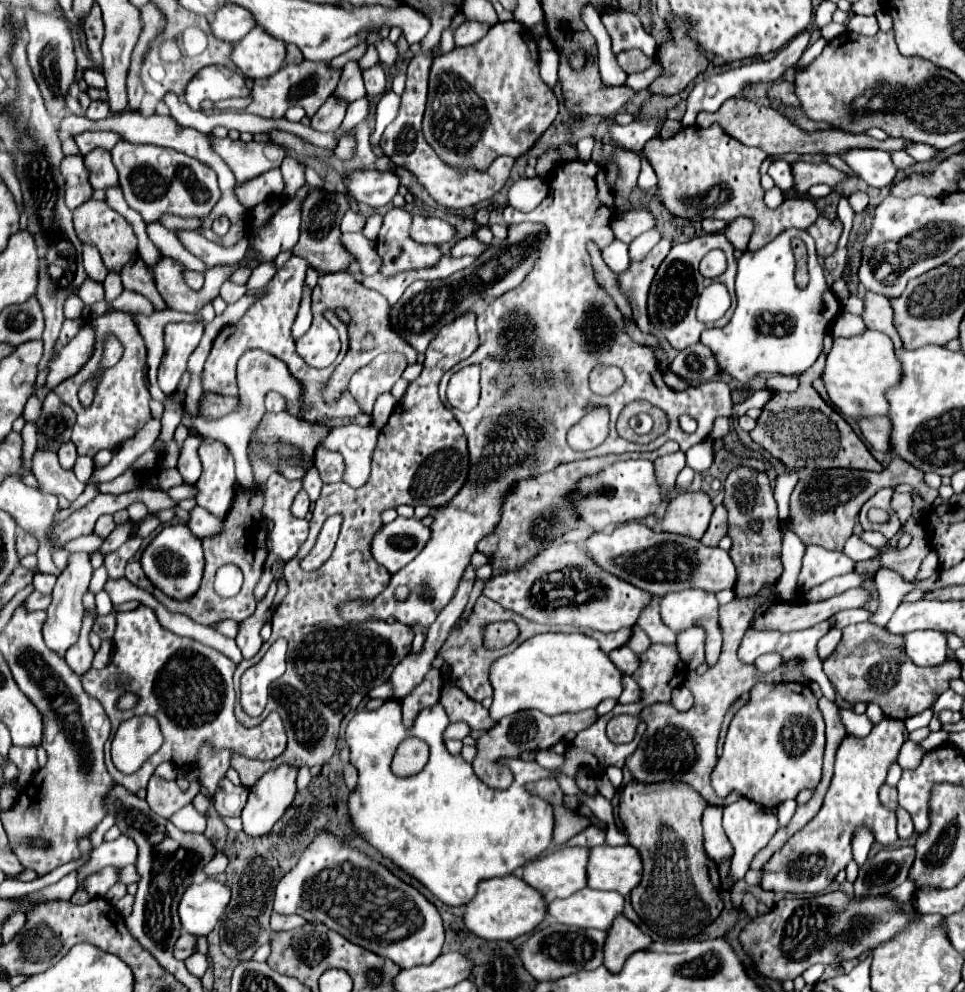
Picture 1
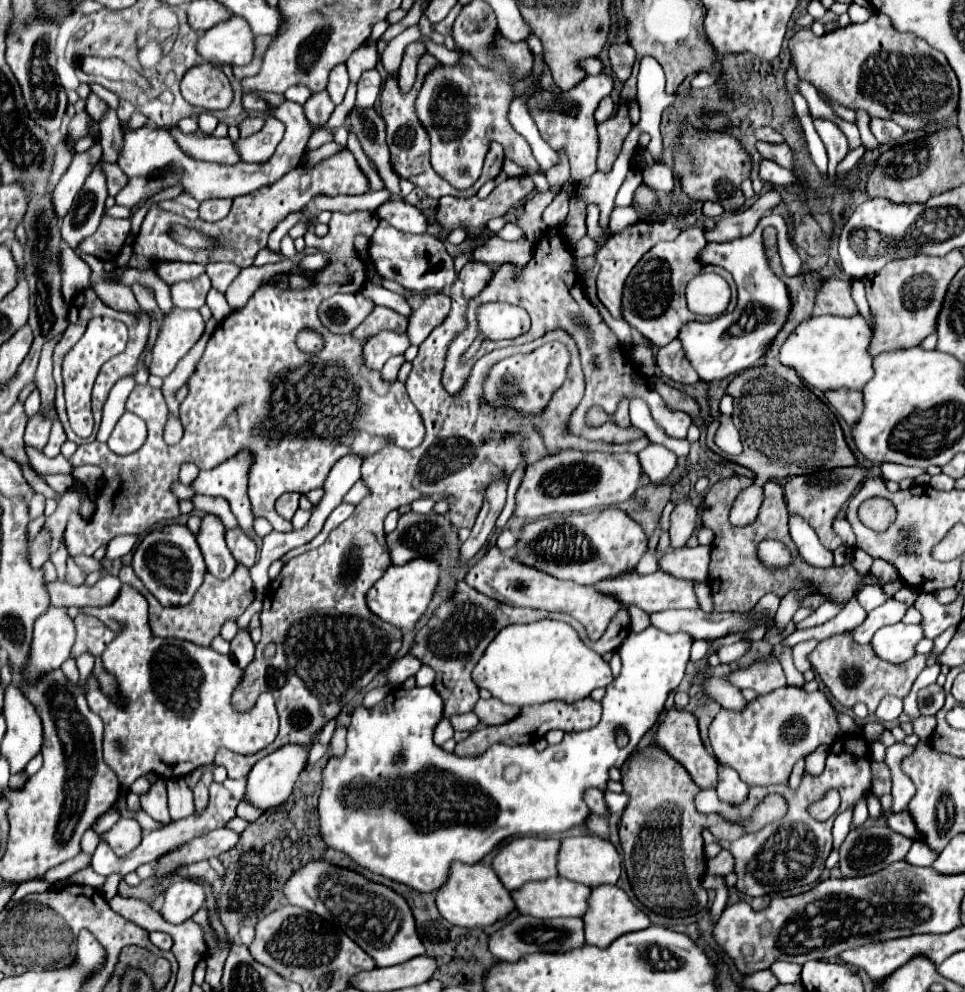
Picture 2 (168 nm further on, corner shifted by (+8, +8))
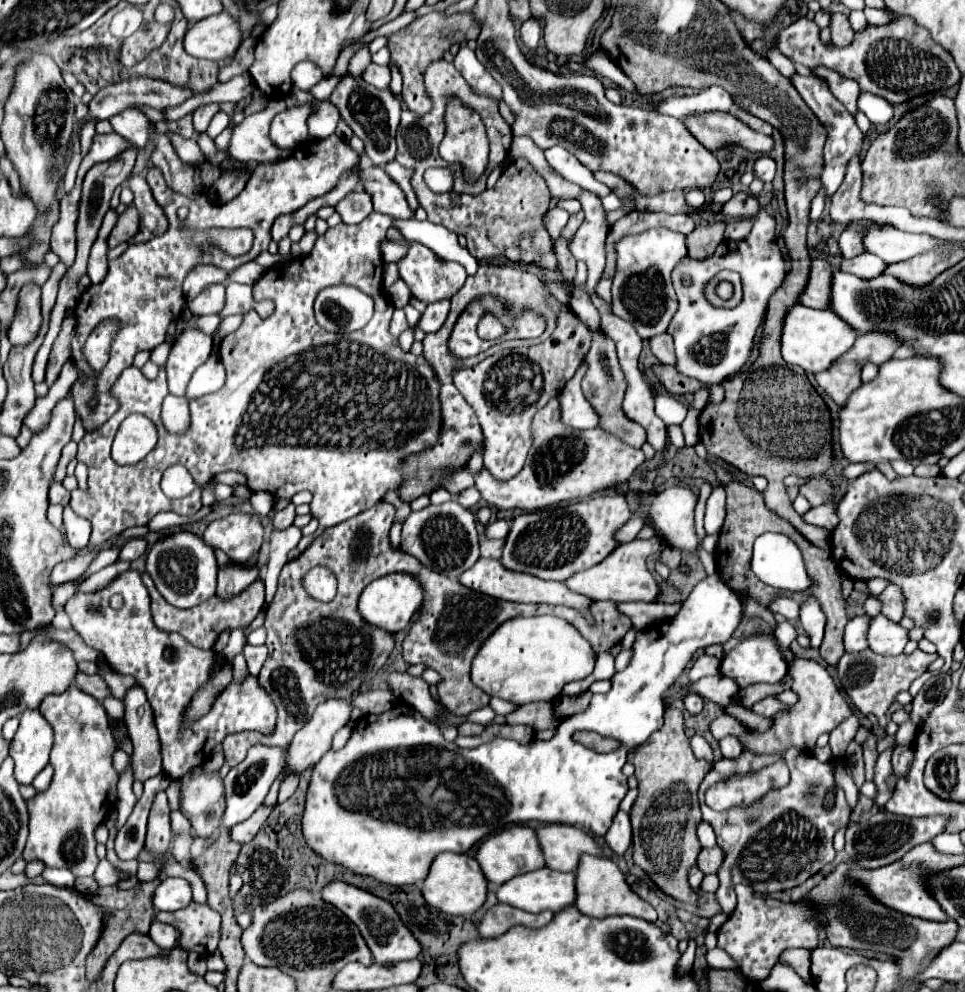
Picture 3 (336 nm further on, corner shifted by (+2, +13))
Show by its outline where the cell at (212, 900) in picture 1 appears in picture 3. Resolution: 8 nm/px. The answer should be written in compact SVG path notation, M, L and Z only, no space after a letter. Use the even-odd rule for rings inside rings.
M164 878L154 894L152 894L152 906L154 910L168 910L174 912L178 908L186 908L192 900L192 888L184 878Z

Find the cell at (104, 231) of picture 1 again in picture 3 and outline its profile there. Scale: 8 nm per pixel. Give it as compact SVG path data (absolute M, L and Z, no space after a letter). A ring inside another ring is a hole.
M130 204L124 210L124 214L118 218L116 226L112 228L112 234L108 238L108 246L114 248L114 246L118 246L122 242L128 242L132 236L138 234L138 228L140 228L140 214L138 214L136 206Z

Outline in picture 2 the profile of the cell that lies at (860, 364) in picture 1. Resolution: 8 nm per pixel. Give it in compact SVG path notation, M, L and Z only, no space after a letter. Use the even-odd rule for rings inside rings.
M854 315L854 317L812 317L804 321L804 325L798 325L796 331L788 337L788 341L782 345L780 351L780 361L784 365L790 365L798 371L798 375L812 387L828 393L828 391L838 391L838 389L854 389L862 391L864 385L872 379L872 355L868 353L868 345L872 339L872 329L864 321L864 317Z

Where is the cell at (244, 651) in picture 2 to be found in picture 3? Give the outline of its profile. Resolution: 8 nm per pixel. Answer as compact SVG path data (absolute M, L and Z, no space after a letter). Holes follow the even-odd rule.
M246 644L244 646L244 656L246 656L246 662L248 662L248 670L252 676L258 676L264 660L266 660L266 648L264 646L252 646L252 644Z

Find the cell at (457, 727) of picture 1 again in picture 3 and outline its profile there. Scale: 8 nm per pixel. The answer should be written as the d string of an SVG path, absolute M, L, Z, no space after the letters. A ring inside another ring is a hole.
M486 706L486 708L482 708L482 710L478 710L478 712L472 712L472 714L468 714L468 720L470 722L478 722L478 724L484 724L484 726L488 726L492 720L494 720L494 710L490 708L490 706Z

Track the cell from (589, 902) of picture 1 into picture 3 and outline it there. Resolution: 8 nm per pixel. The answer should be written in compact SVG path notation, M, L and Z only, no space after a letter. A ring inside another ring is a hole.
M538 868L504 882L498 888L496 898L498 902L522 908L526 912L558 912L558 908L574 902L574 874Z

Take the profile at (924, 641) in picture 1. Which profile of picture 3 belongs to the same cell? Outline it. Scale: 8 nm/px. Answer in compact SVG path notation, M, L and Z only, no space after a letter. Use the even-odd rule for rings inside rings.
M878 614L870 620L868 628L868 648L880 656L898 656L902 654L908 642L908 630L900 624L888 620L886 616Z

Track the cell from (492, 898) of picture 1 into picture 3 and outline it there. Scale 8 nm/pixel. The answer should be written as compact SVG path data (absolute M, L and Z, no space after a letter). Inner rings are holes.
M442 852L434 858L428 876L420 884L420 892L424 900L440 912L452 916L468 916L470 912L476 912L486 900L486 878L482 876L482 870L472 856Z

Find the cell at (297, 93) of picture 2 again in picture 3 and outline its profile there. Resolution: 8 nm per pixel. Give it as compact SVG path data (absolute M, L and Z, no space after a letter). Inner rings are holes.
M308 60L296 64L294 70L292 70L292 82L294 82L294 86L300 88L300 90L310 90L310 88L312 88L316 82L320 82L322 78L324 78L322 70L320 70L314 62L308 62Z

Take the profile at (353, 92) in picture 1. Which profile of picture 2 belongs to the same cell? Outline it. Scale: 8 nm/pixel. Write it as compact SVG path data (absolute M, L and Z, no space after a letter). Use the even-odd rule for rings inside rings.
M320 91L320 93L312 95L304 103L304 111L306 111L306 117L314 121L314 125L326 123L328 117L332 115L332 111L334 111L334 103L332 103L328 91Z

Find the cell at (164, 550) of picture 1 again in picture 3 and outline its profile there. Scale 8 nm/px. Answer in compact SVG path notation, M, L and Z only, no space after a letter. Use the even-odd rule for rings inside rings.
M176 532L172 536L158 540L148 550L146 570L152 576L158 592L164 596L164 600L168 604L174 604L176 608L192 608L200 602L206 602L216 592L218 564L216 564L214 550L210 546L206 546L204 540L192 532Z

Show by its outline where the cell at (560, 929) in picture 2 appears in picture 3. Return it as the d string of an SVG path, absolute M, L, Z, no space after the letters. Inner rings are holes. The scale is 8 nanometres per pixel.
M498 902L476 924L476 930L478 930L478 934L482 938L494 938L494 936L504 934L506 930L510 930L516 924L530 926L530 928L542 928L552 920L552 916L554 916L554 912L550 912L550 910L532 914L532 912L524 912L520 908L514 908L514 906Z

